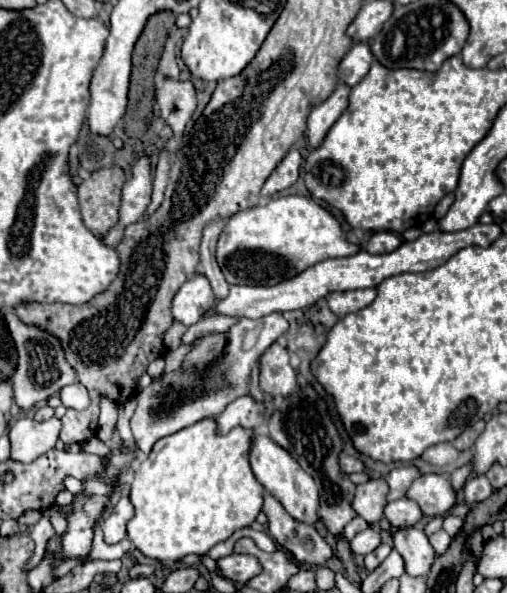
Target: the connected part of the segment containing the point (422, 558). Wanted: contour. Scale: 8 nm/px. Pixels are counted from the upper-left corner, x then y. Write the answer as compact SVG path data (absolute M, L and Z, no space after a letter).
M398 528L392 532L394 548L406 562L406 572L410 576L428 576L430 566L436 558L432 544L420 528Z

